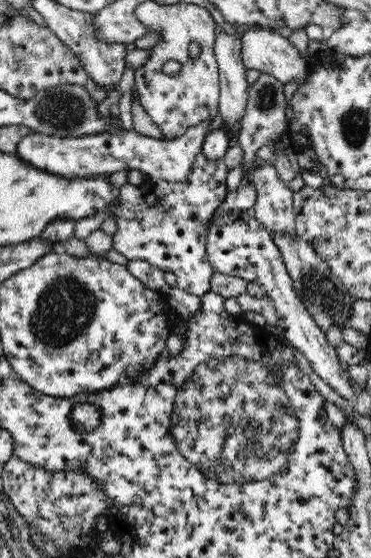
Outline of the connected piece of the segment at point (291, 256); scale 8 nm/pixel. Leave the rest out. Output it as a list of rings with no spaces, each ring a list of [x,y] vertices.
[[[273,233],[273,242],[281,251],[285,268],[289,272],[294,284],[294,291],[299,294],[305,307],[312,314],[316,324],[326,332],[329,327],[346,327],[353,311],[354,296],[349,295],[339,279],[332,275],[332,271],[315,249],[299,236],[287,236],[287,234]]]

